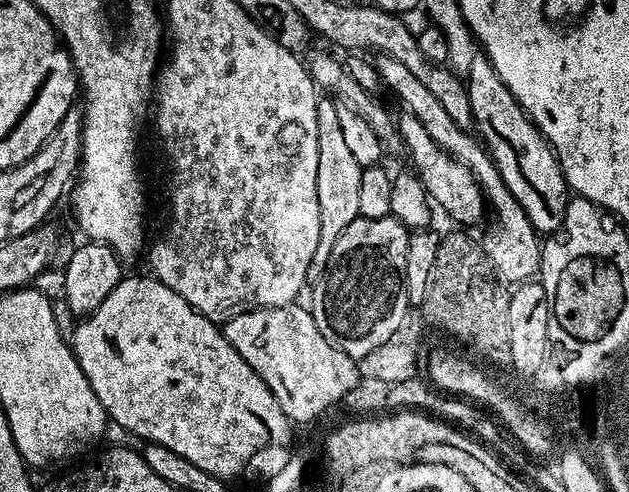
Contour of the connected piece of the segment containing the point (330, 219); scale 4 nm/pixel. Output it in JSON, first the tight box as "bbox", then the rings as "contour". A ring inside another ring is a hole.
{"bbox":[307,100,364,284],"contour":[[[319,100],[316,101],[315,107],[317,108],[317,204],[319,205],[321,232],[319,233],[317,252],[313,252],[313,260],[309,260],[307,280],[311,284],[321,280],[321,276],[329,264],[329,252],[333,252],[333,244],[337,244],[337,236],[341,236],[341,232],[345,232],[345,228],[349,228],[349,224],[353,224],[353,220],[360,217],[357,200],[361,196],[361,172],[364,169],[357,164],[351,149],[345,144],[341,123],[337,121],[336,103]]]}

